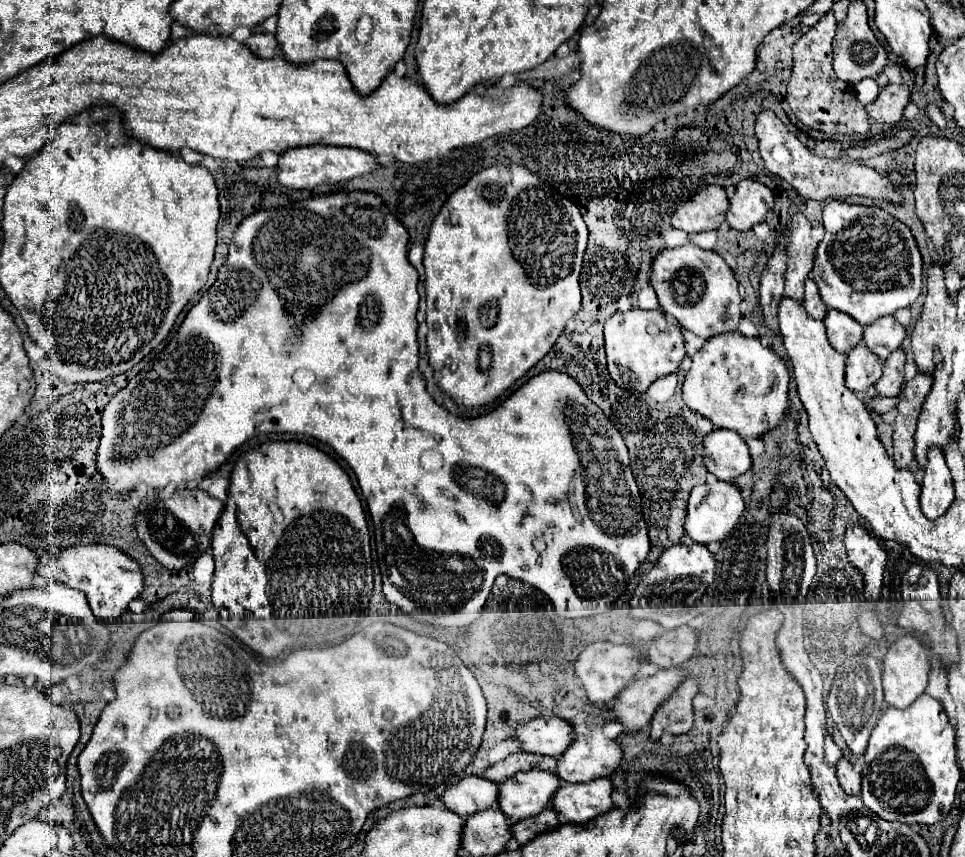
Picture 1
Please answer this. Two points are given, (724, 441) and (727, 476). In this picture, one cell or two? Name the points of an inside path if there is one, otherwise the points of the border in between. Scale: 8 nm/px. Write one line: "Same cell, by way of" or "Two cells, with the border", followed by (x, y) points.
Same cell, by way of (724, 459)

